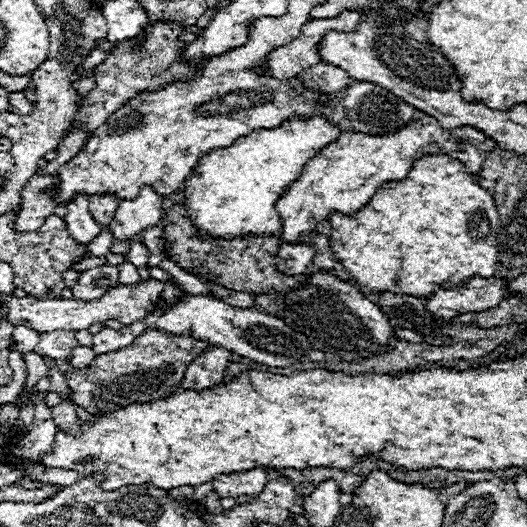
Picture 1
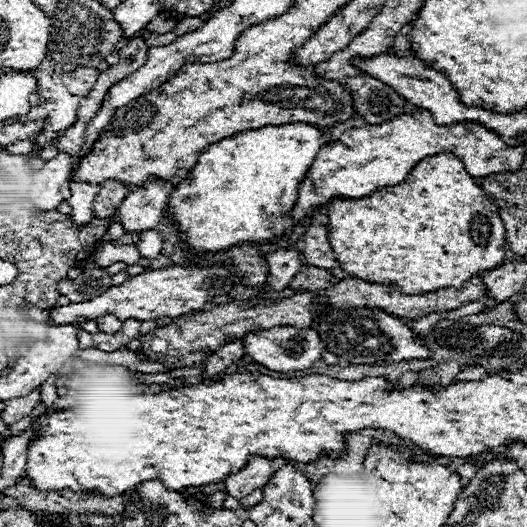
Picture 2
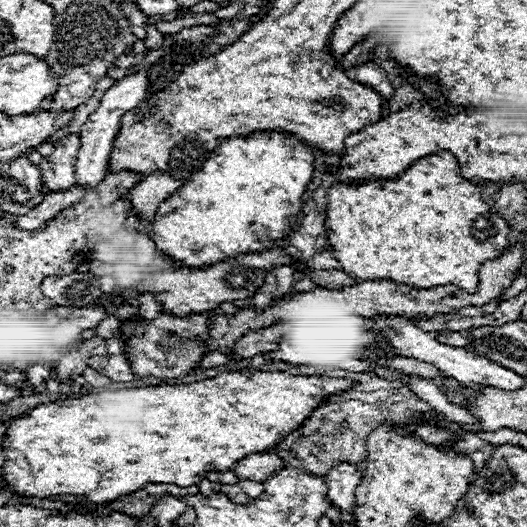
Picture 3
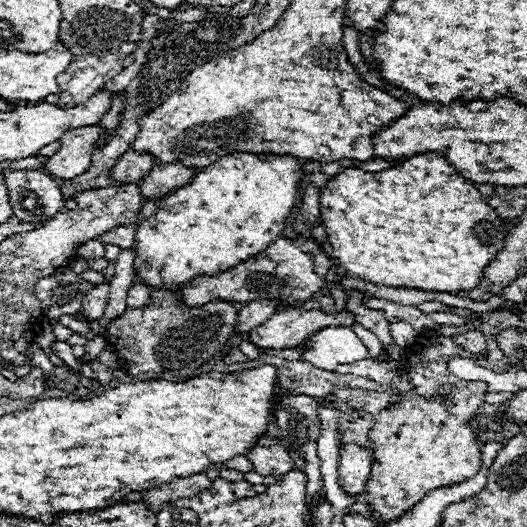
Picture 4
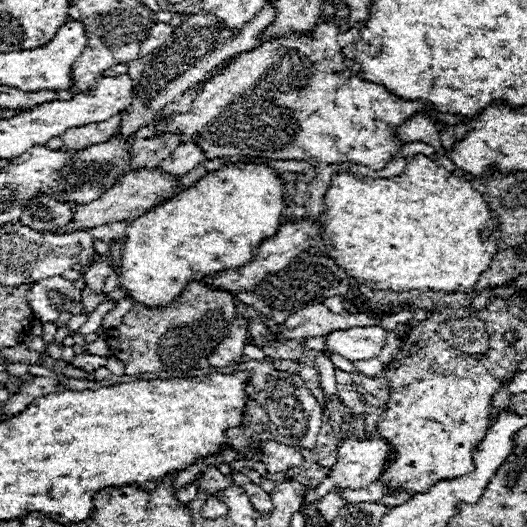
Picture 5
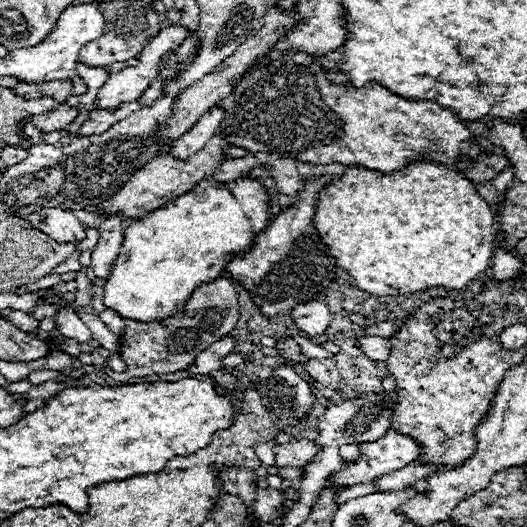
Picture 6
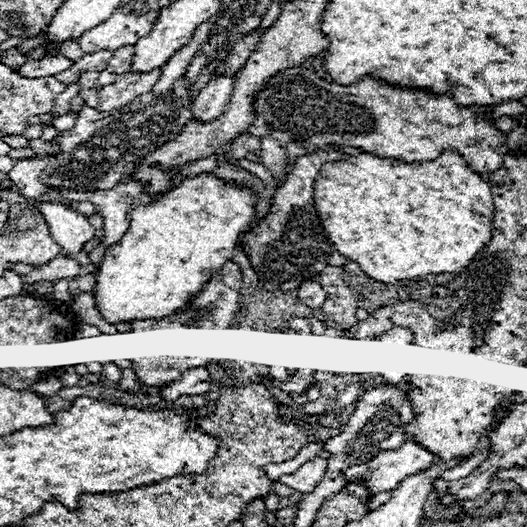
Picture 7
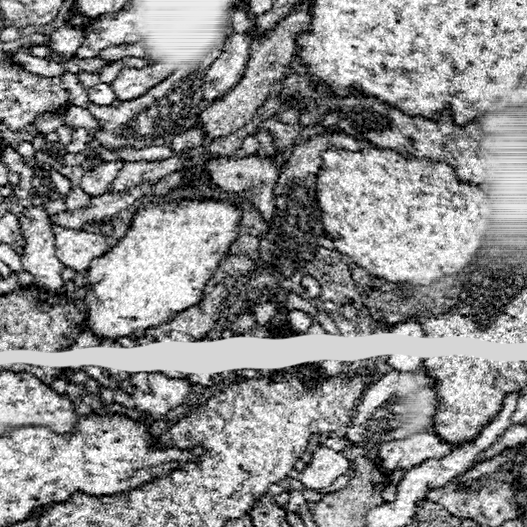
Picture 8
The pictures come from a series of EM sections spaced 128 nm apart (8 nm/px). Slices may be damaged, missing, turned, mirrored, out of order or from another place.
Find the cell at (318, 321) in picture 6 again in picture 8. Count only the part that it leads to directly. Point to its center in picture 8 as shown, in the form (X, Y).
(312, 288)

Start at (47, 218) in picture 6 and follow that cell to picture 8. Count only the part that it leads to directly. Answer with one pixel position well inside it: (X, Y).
(76, 249)

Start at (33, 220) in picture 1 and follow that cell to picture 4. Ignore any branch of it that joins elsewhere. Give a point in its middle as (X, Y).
(77, 147)

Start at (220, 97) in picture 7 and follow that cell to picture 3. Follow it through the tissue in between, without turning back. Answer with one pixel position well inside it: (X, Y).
(146, 196)

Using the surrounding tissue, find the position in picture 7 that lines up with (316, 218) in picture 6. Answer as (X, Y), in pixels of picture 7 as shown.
(317, 205)

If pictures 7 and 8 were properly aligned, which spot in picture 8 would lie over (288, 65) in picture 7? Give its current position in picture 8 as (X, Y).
(288, 59)

